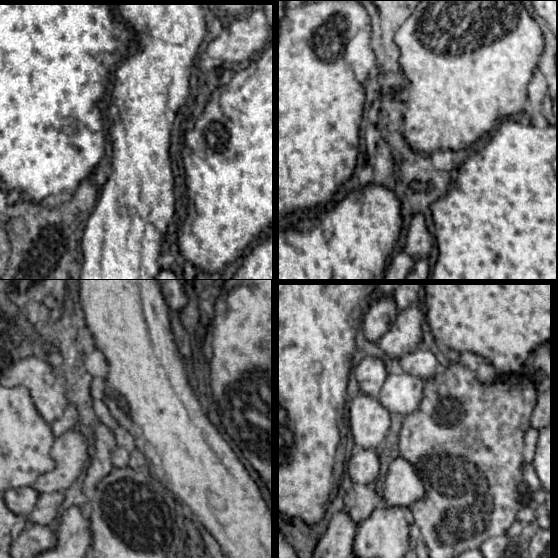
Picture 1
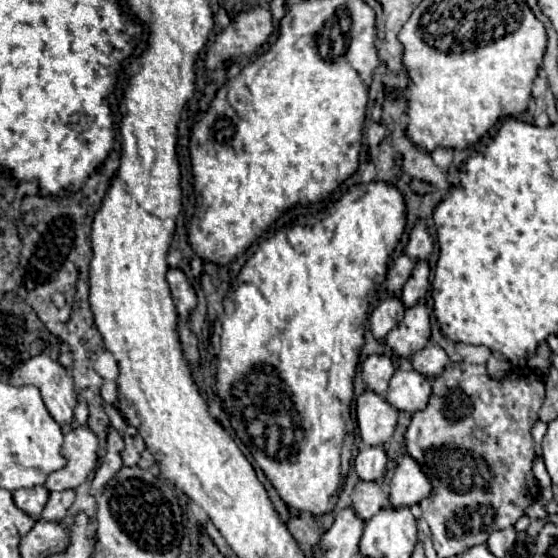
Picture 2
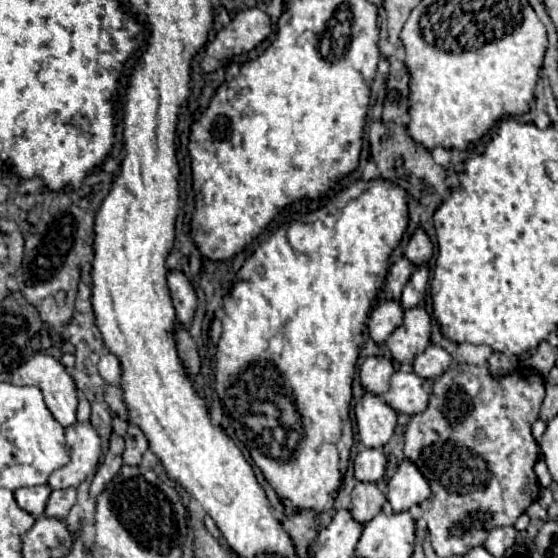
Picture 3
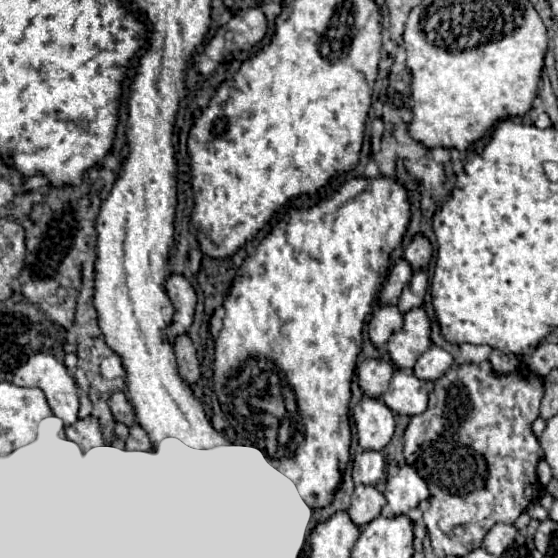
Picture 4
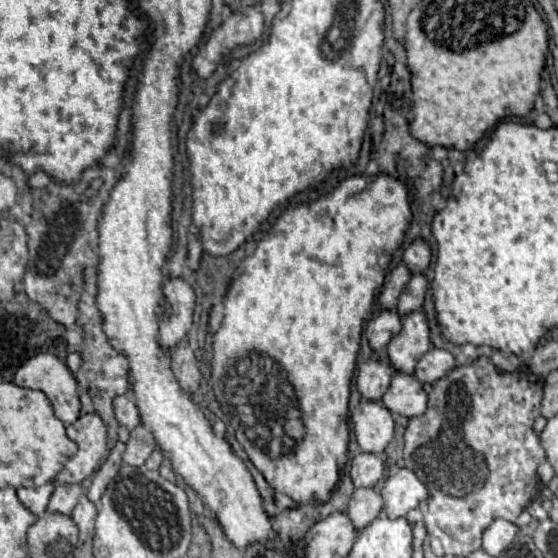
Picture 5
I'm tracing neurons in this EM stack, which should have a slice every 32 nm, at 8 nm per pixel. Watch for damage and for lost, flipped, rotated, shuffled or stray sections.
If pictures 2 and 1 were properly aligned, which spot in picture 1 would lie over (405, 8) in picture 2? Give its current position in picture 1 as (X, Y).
(403, 8)

